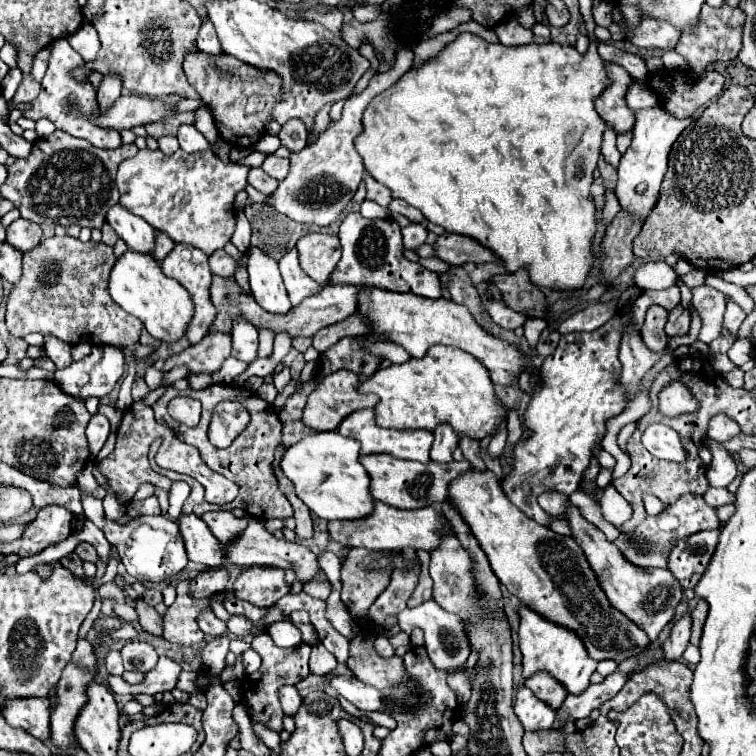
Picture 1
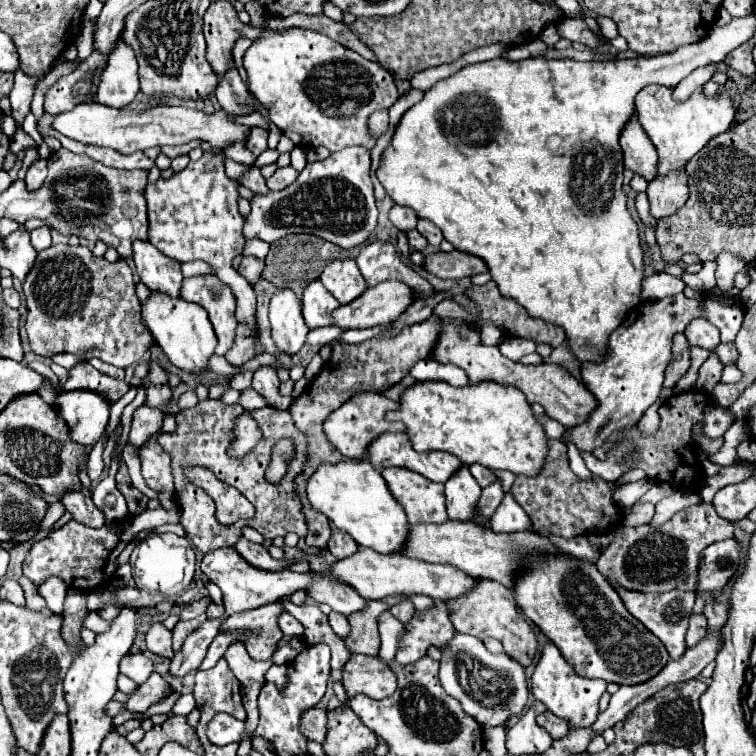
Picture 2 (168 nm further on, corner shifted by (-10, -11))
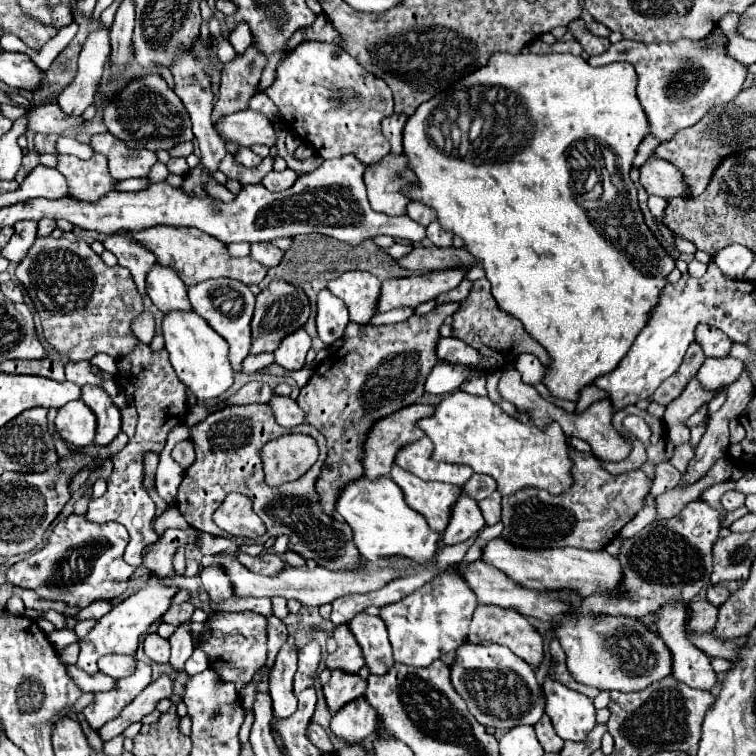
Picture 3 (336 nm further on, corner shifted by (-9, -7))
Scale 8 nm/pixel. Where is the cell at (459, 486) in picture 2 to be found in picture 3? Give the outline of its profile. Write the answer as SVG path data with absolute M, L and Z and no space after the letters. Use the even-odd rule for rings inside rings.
M461 491L455 505L451 507L451 517L449 517L449 525L443 535L443 543L445 545L463 543L473 533L477 533L483 527L483 523L485 523L485 519L481 515L477 501L471 495L467 495L465 491Z

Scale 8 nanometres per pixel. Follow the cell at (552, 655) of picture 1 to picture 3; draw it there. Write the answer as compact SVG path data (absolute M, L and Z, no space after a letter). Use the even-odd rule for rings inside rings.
M545 675L543 691L547 697L545 711L551 717L557 735L565 741L583 741L597 723L593 699L569 689L551 675Z

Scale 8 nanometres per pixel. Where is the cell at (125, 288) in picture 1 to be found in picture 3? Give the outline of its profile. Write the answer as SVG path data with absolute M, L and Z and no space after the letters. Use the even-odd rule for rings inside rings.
M169 311L163 315L161 323L165 349L169 351L169 361L177 373L177 377L195 393L197 399L217 399L221 393L225 393L233 383L233 367L227 359L227 343L209 327L209 323L197 315L195 311Z

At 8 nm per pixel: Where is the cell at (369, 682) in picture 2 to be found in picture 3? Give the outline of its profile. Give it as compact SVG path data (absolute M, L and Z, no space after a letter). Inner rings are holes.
M341 669L331 671L331 681L323 685L327 705L333 713L337 713L343 705L357 699L359 695L365 695L365 689L367 689L367 679Z

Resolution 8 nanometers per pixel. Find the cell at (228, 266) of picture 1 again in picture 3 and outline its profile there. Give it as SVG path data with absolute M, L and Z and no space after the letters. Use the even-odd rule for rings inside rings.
M253 243L251 245L251 259L263 263L265 267L275 267L283 257L283 251L269 245L269 243Z

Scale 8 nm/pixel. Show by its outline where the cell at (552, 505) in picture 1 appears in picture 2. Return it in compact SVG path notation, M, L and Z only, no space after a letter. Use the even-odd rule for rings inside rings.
M550 439L550 451L544 463L544 469L538 477L518 477L512 485L512 495L518 505L528 513L532 521L532 531L538 535L558 535L564 539L574 539L588 533L606 533L622 525L622 511L612 499L620 481L604 481L600 477L580 479L568 465L566 447L562 441Z

